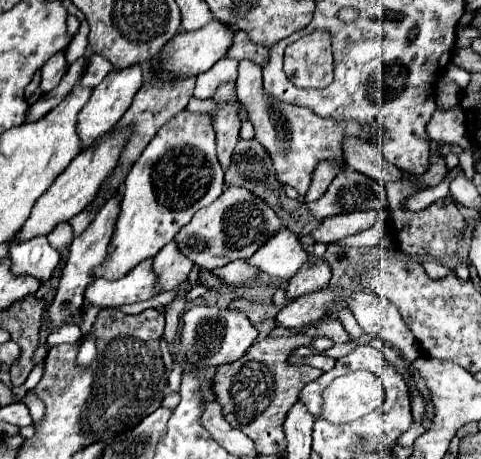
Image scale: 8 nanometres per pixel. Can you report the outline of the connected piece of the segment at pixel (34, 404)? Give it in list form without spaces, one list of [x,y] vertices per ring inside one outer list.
[[[26,395],[24,401],[26,401],[28,409],[30,409],[32,421],[34,421],[34,423],[40,423],[42,417],[44,417],[44,403],[42,403],[38,397],[34,397],[34,395]]]

